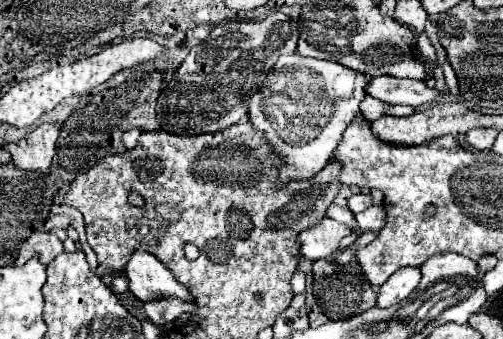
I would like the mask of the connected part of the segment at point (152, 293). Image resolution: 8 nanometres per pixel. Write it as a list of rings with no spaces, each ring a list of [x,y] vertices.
[[[137,251],[129,259],[125,275],[129,279],[129,291],[141,301],[177,297],[185,303],[193,303],[193,293],[187,289],[187,285],[179,283],[167,265],[163,265],[153,253]]]

